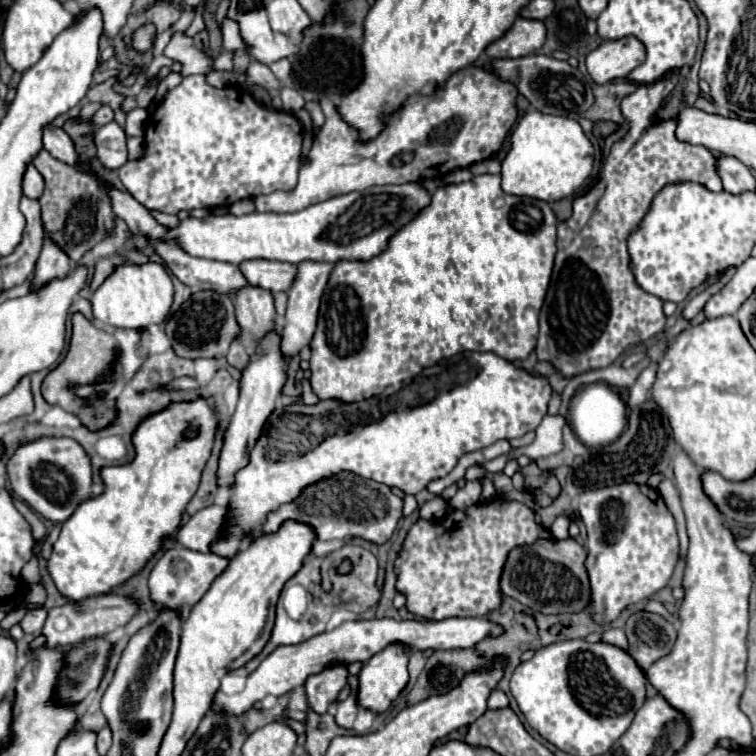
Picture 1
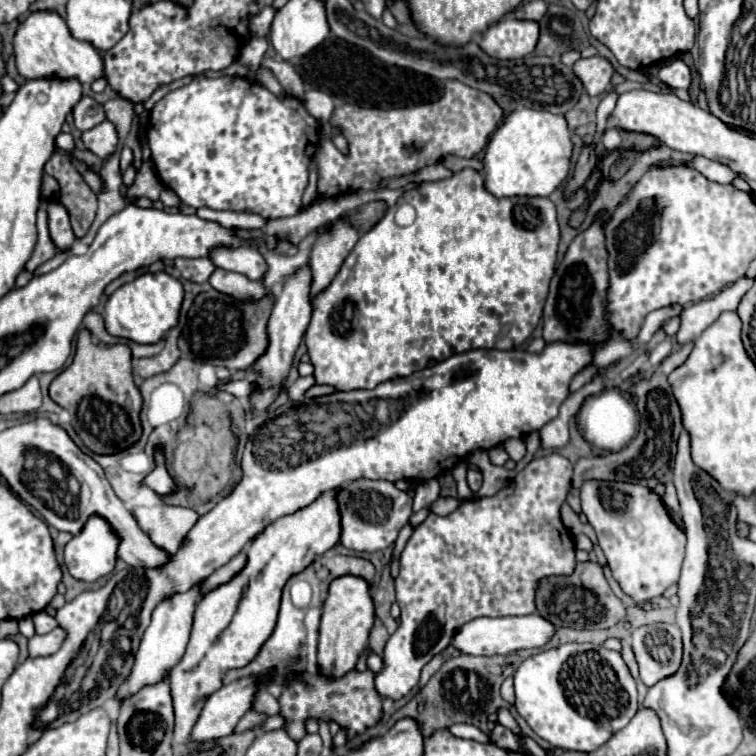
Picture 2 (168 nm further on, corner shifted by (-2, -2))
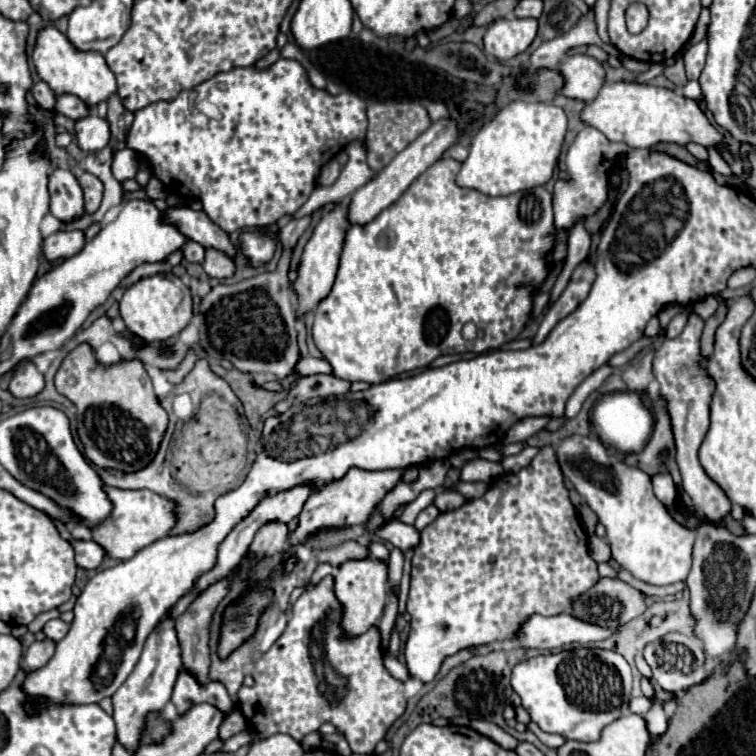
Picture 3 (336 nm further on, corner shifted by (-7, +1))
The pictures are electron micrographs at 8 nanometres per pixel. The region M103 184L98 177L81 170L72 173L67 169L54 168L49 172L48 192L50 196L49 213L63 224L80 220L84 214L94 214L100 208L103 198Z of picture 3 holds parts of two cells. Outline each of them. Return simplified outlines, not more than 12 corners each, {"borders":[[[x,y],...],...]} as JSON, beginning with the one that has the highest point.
{"borders":[[[49,172],[49,213],[63,224],[85,214],[77,173]],[[81,170],[77,180],[83,191],[85,214],[94,214],[103,198],[98,177]]]}

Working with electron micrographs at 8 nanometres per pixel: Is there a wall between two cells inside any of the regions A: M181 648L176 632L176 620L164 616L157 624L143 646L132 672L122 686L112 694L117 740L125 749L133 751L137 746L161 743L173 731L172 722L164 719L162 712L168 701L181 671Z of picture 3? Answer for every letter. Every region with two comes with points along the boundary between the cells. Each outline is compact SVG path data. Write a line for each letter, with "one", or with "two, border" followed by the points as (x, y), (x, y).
A: two, border (161, 713), (159, 711), (151, 711), (146, 716), (139, 732), (139, 745)

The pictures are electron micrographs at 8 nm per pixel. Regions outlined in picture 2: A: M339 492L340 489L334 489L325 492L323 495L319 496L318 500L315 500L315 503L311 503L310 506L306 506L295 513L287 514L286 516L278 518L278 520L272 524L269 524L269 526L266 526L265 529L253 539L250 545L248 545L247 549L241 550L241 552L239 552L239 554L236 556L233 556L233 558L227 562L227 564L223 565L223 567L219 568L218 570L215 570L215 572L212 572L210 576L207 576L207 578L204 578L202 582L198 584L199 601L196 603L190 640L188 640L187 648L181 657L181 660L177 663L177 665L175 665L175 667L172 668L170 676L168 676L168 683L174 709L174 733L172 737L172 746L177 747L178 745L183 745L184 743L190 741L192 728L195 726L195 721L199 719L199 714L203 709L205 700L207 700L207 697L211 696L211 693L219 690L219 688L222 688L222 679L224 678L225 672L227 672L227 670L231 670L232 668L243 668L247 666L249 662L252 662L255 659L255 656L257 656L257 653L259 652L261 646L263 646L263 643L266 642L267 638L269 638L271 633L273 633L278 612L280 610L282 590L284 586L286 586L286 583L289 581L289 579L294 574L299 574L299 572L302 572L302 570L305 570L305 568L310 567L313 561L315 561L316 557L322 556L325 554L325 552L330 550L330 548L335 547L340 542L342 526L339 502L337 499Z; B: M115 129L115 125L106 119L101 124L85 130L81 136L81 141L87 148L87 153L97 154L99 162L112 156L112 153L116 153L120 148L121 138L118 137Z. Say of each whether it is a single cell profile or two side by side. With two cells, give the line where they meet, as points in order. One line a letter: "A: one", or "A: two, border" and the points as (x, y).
A: two, border (246, 549), (247, 560), (244, 566), (228, 581), (211, 589), (199, 598)
B: one

